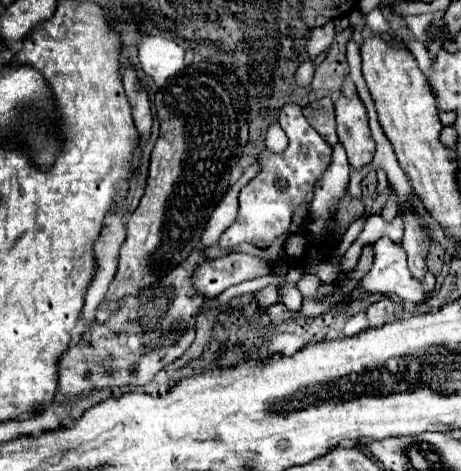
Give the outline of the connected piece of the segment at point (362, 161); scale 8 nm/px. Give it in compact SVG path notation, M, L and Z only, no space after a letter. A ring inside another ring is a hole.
M343 93L335 101L336 131L343 143L349 163L355 169L367 165L375 155L375 141L367 125L367 111L363 101L355 97L345 97Z

